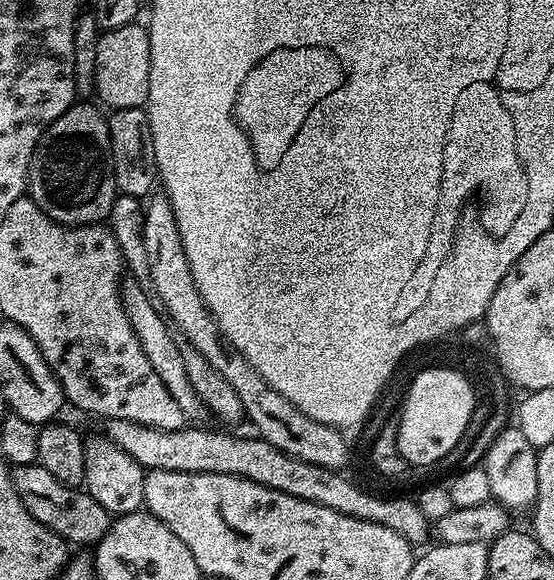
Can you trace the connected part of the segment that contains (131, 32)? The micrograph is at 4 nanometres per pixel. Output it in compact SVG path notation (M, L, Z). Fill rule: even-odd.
M134 23L102 32L95 55L95 93L101 96L102 106L109 105L110 110L142 108L149 99L150 71L149 31L144 24Z

